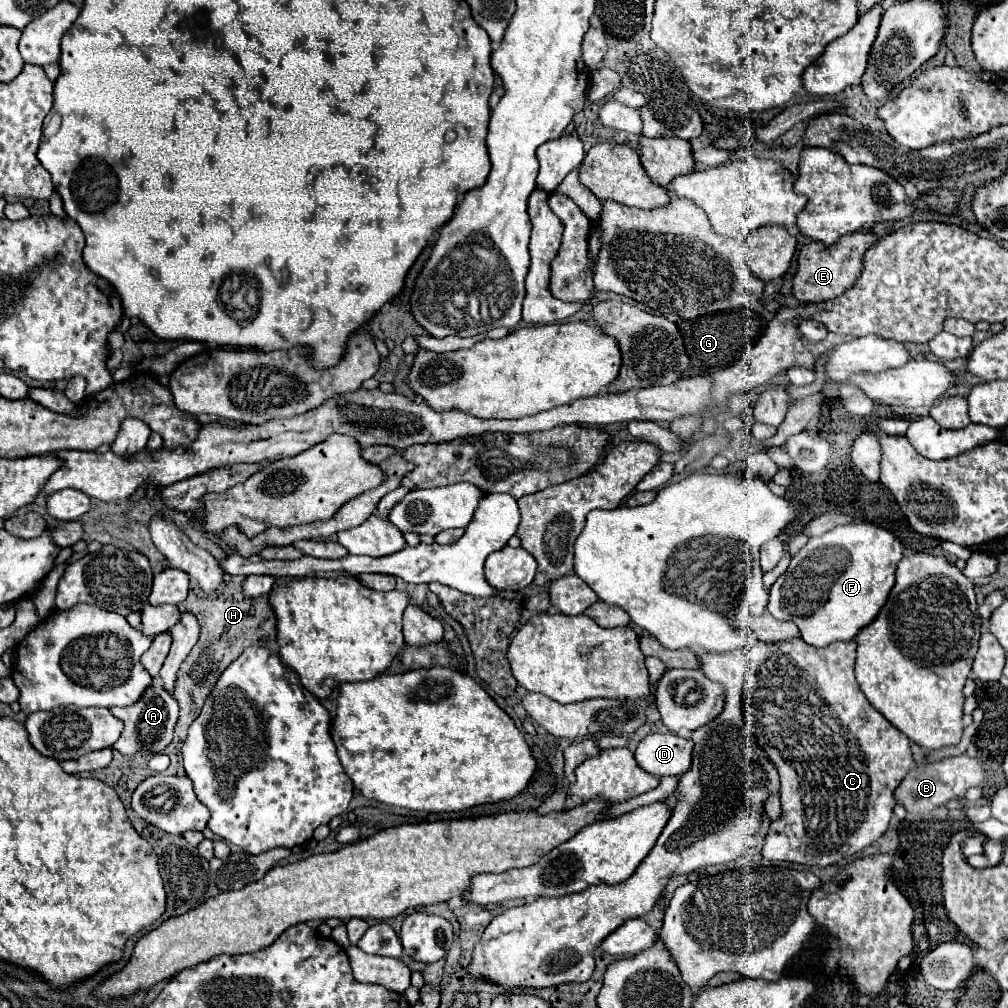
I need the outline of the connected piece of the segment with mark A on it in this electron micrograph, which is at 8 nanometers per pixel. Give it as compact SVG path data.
M152 684L150 688L146 688L144 696L140 696L140 700L132 706L124 706L124 708L110 708L112 714L116 718L120 718L124 722L124 732L120 736L120 740L114 744L116 750L120 750L122 754L136 754L136 752L162 752L170 742L172 742L172 732L174 732L174 724L178 720L178 702L176 698L160 684Z

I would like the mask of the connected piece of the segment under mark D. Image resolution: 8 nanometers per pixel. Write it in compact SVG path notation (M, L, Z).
M672 732L650 734L640 740L634 758L642 770L662 776L682 776L692 762L692 740L684 740Z

